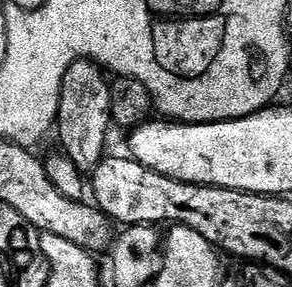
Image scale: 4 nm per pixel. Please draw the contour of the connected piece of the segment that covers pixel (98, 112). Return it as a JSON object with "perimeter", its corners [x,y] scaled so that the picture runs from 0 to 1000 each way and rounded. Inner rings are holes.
{"perimeter":[[[284,202],[240,226],[212,282],[192,425],[195,467],[202,463],[209,491],[205,516],[291,610],[322,599],[363,544],[373,443],[384,446],[387,436],[380,300],[360,265],[363,251],[336,216],[312,202]]]}

